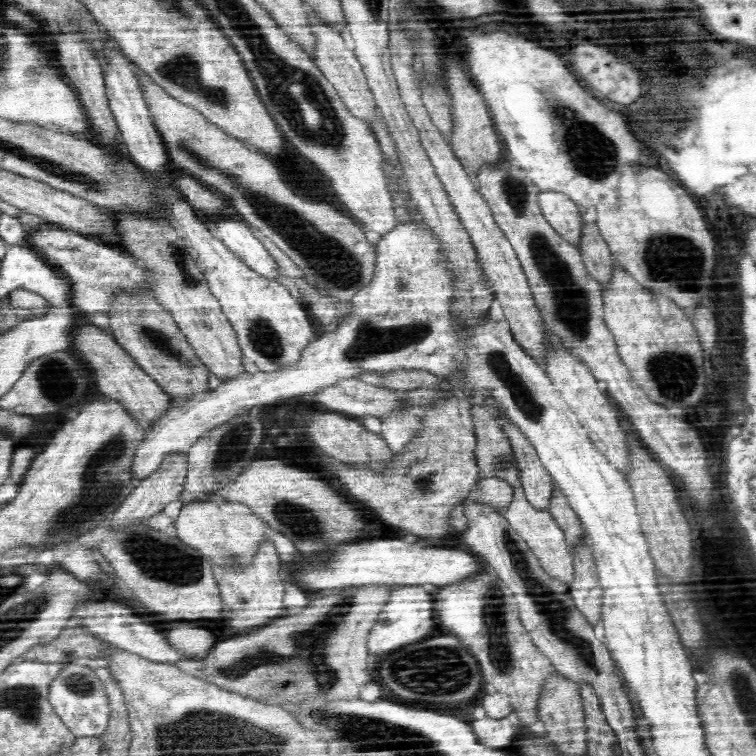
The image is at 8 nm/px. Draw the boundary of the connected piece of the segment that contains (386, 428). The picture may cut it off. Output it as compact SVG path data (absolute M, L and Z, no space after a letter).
M421 405L406 407L401 411L390 413L380 421L380 434L386 445L395 452L404 450L404 446L420 430Z

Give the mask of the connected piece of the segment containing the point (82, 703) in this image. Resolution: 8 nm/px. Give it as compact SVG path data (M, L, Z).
M75 662L66 663L49 684L48 698L61 721L75 734L76 738L98 737L106 730L110 709L106 691L101 680L90 667Z

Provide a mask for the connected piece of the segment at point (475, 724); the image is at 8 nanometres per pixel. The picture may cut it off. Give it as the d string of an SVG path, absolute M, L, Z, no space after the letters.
M510 714L501 719L484 717L470 721L480 744L493 749L510 749L520 729L520 719Z

